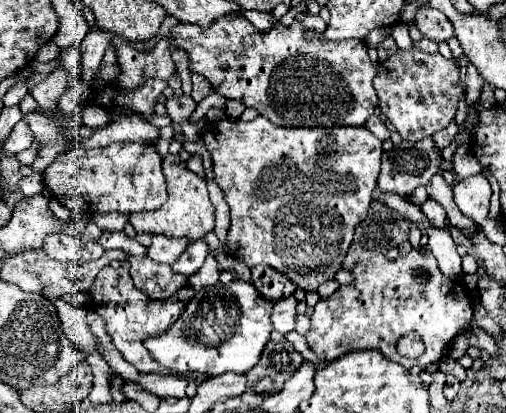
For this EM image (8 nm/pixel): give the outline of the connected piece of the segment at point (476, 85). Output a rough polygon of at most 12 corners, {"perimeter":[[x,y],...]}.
{"perimeter":[[468,62],[466,104],[480,98],[484,78]]}

